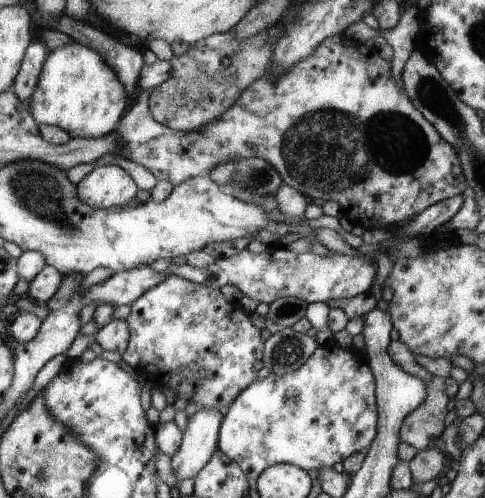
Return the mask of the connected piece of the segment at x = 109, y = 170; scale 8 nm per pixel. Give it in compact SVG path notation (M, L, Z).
M114 165L95 168L79 183L80 200L96 209L129 204L139 192L130 174Z

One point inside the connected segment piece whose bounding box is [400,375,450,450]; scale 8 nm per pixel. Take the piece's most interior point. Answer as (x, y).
(422, 429)

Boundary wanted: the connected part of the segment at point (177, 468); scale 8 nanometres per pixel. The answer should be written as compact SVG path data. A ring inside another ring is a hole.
M203 408L188 417L188 424L182 432L182 443L172 458L174 474L182 481L186 478L195 478L196 474L206 466L210 456L218 449L219 429L224 419L224 412L216 408Z

